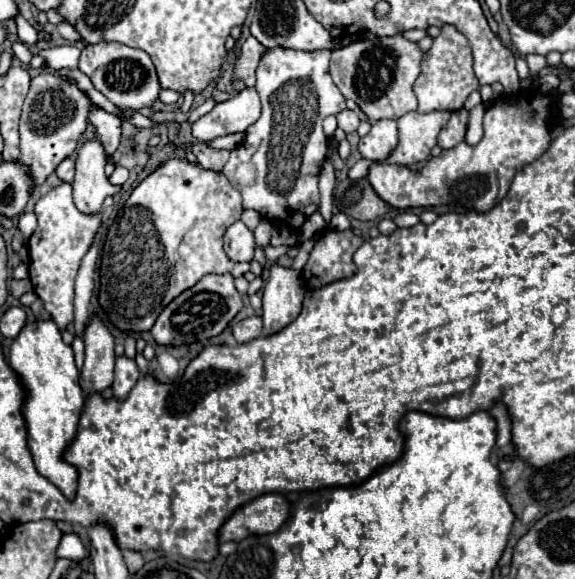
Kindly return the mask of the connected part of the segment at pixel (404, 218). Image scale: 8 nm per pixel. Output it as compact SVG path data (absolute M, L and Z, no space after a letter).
M403 211L393 221L395 221L397 227L413 227L413 225L419 223L419 217L415 213L411 213L411 211Z

